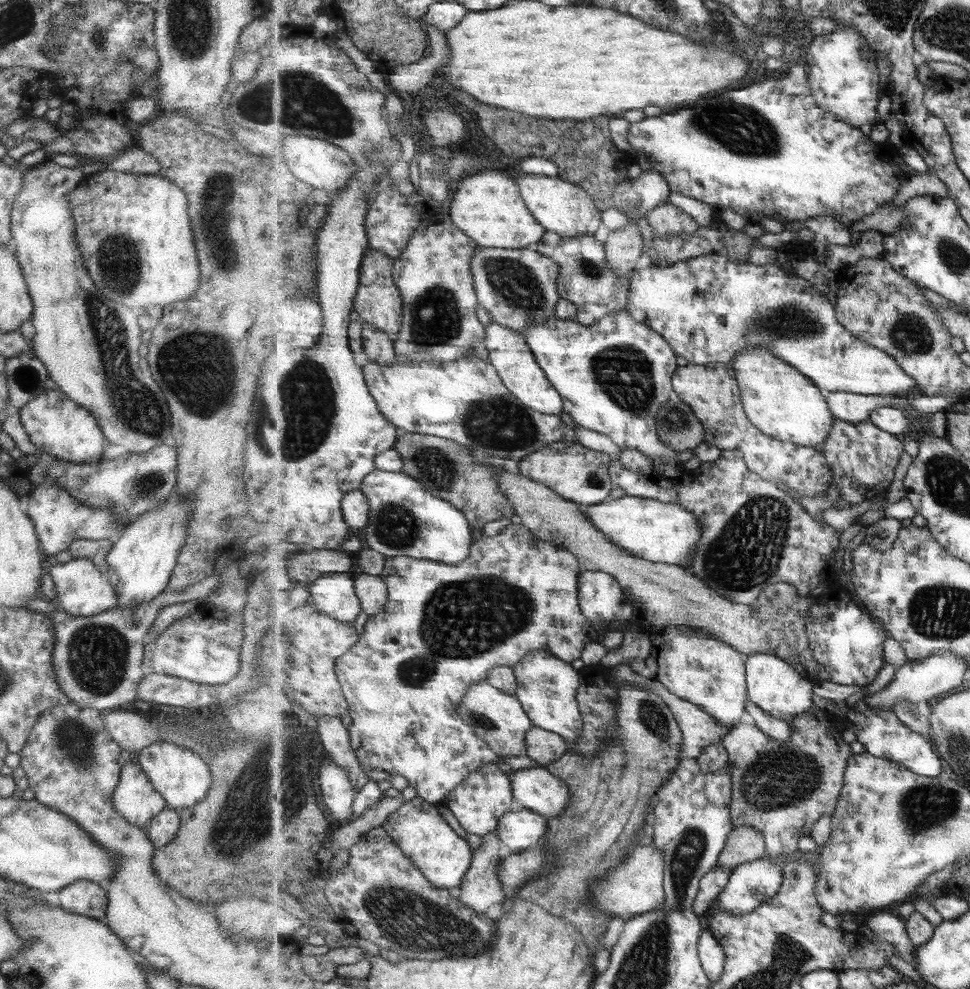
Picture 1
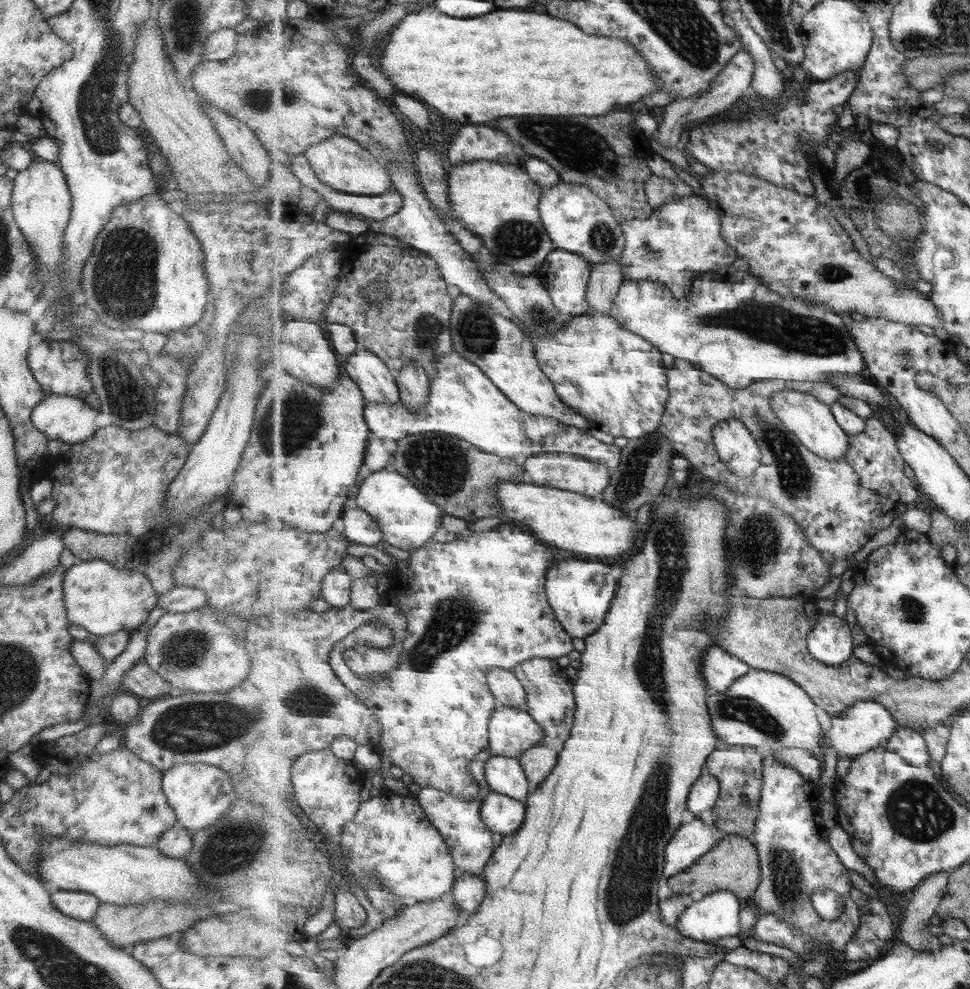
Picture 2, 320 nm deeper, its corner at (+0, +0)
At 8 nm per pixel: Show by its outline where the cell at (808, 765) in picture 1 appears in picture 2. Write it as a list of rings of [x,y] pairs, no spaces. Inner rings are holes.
[[[733,745],[718,748],[714,750],[708,758],[709,772],[714,776],[721,784],[721,792],[719,800],[715,804],[715,807],[711,810],[714,818],[714,823],[727,834],[737,834],[743,837],[751,839],[757,830],[757,816],[753,818],[751,814],[752,810],[759,808],[759,802],[761,802],[761,791],[763,790],[764,781],[764,759],[766,752],[759,750],[755,746],[741,746]]]

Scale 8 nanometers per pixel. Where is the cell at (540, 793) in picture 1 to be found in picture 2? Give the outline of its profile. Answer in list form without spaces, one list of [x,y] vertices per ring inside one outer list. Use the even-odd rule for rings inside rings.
[[[491,754],[484,765],[487,782],[493,791],[524,802],[532,793],[520,759]]]

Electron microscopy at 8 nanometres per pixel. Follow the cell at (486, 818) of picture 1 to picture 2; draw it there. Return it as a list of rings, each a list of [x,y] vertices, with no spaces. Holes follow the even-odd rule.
[[[473,759],[468,764],[468,770],[481,787],[477,798],[467,800],[463,796],[447,794],[447,791],[437,790],[437,788],[431,788],[431,786],[422,788],[415,798],[425,810],[429,821],[445,838],[445,842],[449,845],[449,851],[453,854],[453,861],[457,864],[456,868],[461,869],[461,872],[470,872],[482,876],[497,849],[495,840],[493,840],[493,831],[485,825],[484,819],[481,817],[483,802],[493,790],[489,787],[486,779],[484,762]]]

